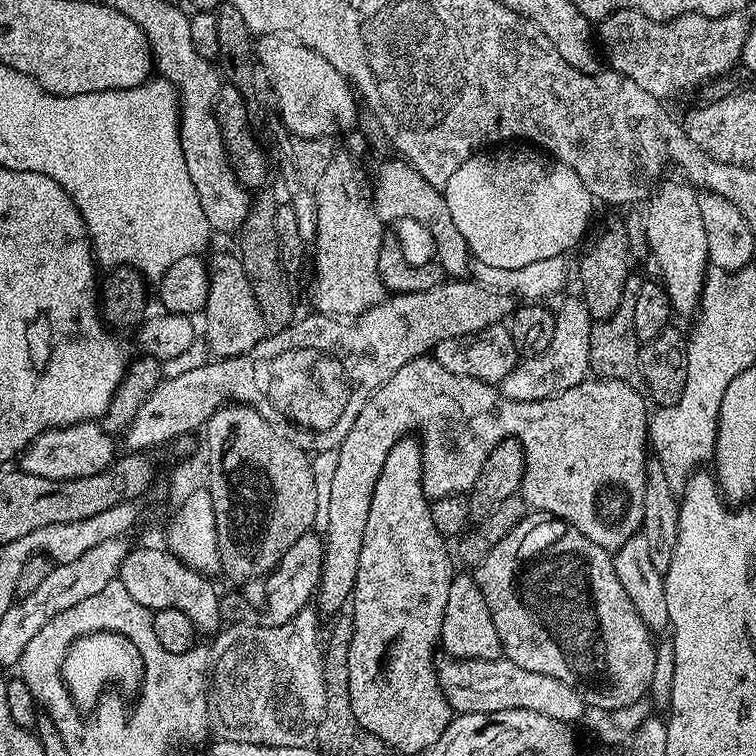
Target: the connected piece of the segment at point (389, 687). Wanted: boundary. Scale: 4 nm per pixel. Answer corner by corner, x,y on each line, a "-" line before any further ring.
412,434
403,436
394,446
394,450
390,450
390,454
386,454
386,466
382,466
382,474
378,474
374,498
370,498
370,515
366,518
366,534
362,534
362,555
358,557
358,574
350,601
354,638
350,642
350,670
348,673
350,674
350,702
354,706
354,718
358,718
362,722
362,726
366,726
370,730
370,734
378,734
378,738
382,738
382,742
389,745
393,753
416,752
416,754
423,754
431,744
438,742
440,733
446,730
447,724
454,715
452,708
446,702
446,694
442,694
442,686
439,685
438,658
436,658
436,648
438,652
440,631
442,630
440,618
446,614
446,597
450,595
450,582
454,575
453,557
450,555
450,548
440,544
444,543
440,532
432,527
432,505
429,502
428,495
424,493
422,486
422,450
419,439

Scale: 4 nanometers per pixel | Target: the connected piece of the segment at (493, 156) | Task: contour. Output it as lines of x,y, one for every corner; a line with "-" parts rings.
512,146
475,152
458,166
458,170
454,170
450,182
446,182
442,190
446,206
450,206
450,218
454,226
458,226
458,234
466,238
469,253
479,263
498,266
498,270
518,270
530,266
530,262
542,262
542,258
568,254
583,238
594,205
590,190
586,190
582,178
578,178
570,166
532,146
508,147

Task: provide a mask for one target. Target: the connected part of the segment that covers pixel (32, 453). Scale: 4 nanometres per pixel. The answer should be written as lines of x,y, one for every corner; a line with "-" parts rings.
84,420
65,428
51,428
38,434
24,447
18,457
19,471
38,474
38,478
90,478
90,474
102,474
117,459
113,433
107,432
99,422

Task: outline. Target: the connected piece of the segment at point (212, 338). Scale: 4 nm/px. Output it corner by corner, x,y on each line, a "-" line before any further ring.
220,252
210,260
210,294
202,319
202,340
208,343
211,355
216,358
241,356
264,339
266,329
262,310
254,298
254,290
250,290
250,278
246,278
246,270
242,270
239,255

